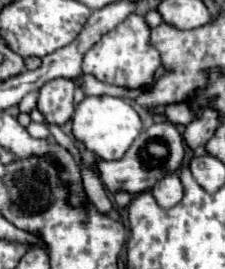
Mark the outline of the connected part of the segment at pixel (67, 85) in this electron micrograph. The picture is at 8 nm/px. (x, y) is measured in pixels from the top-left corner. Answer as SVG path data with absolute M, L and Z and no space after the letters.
M56 78L40 88L38 110L42 112L46 124L62 126L70 120L74 112L74 88L74 82L66 78Z

